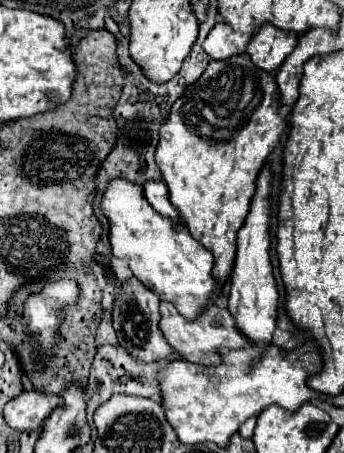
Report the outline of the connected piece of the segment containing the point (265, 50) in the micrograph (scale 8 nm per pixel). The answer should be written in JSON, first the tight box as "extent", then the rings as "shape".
{"extent":[246,25,298,73],"shape":[[[262,25],[260,31],[250,39],[246,53],[258,65],[258,69],[266,69],[266,73],[276,73],[284,59],[294,51],[298,35],[280,31],[272,25]]]}

